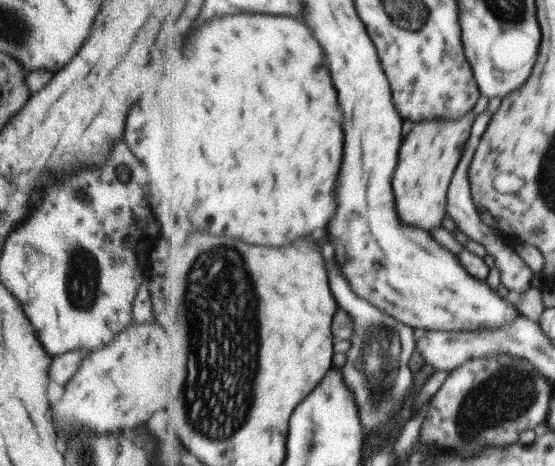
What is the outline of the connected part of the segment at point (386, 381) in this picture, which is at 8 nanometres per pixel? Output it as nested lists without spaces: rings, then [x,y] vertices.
[[[337,266],[331,272],[331,286],[335,286],[334,295],[339,307],[349,311],[356,320],[356,333],[351,340],[351,348],[346,353],[347,361],[342,371],[346,383],[356,394],[365,440],[371,433],[381,433],[385,426],[389,426],[391,416],[401,406],[404,409],[406,400],[412,395],[414,373],[409,368],[409,360],[415,354],[415,348],[418,349],[418,338],[411,326],[397,322],[386,312],[359,298]]]

